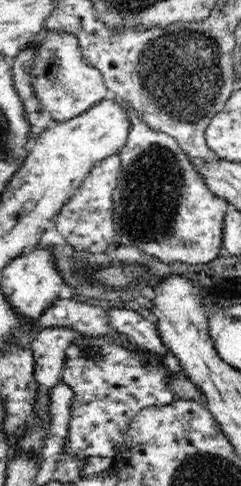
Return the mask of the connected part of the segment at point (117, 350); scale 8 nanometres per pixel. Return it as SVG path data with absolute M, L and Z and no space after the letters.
M79 338L71 344L61 373L62 379L76 392L70 443L63 450L71 454L114 458L124 446L127 422L136 419L144 408L174 401L163 367L140 360L133 352L100 340Z

